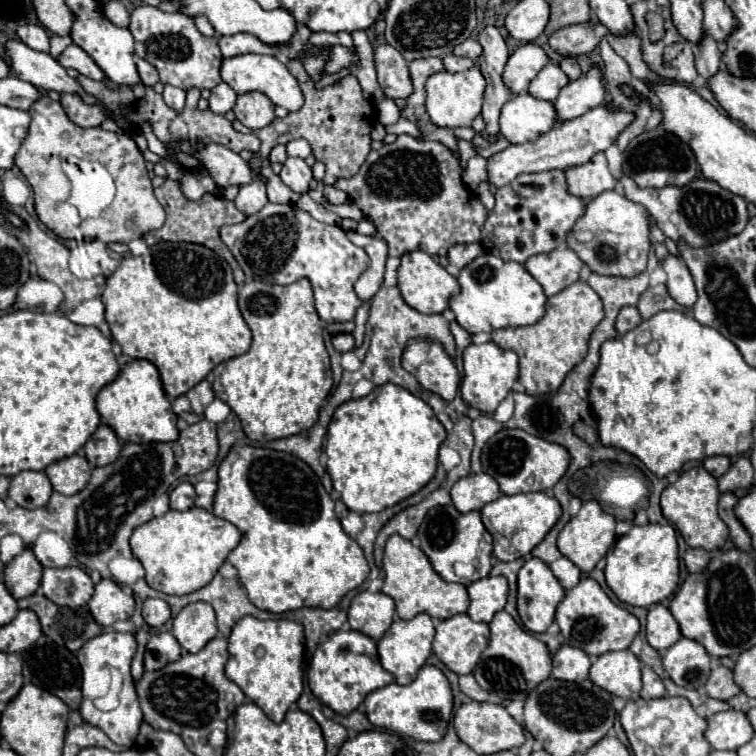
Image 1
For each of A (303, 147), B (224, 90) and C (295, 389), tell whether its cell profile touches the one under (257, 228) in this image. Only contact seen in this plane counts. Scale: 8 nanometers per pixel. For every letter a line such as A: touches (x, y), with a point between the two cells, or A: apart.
A: apart
B: apart
C: touches (292, 283)

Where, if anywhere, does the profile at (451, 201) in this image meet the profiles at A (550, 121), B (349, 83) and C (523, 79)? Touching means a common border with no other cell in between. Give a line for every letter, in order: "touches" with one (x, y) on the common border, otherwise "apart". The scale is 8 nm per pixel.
A: apart
B: touches (352, 175)
C: apart

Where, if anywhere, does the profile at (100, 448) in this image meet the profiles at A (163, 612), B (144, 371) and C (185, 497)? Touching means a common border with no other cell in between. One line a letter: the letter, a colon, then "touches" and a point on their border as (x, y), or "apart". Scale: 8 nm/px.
A: apart
B: touches (113, 431)
C: apart

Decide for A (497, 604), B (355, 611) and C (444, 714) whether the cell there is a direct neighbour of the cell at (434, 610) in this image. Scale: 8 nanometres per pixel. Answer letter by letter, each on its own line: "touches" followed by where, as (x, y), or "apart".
A: touches (469, 599)
B: touches (392, 600)
C: apart

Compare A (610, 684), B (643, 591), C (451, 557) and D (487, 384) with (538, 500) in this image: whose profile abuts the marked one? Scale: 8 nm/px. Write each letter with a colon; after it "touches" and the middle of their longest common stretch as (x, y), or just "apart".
A: apart
B: apart
C: touches (489, 533)
D: apart

